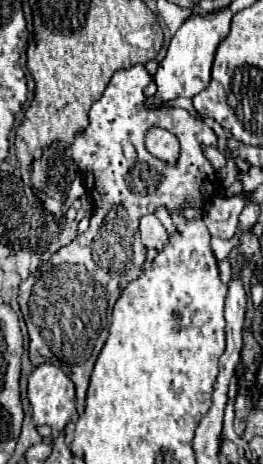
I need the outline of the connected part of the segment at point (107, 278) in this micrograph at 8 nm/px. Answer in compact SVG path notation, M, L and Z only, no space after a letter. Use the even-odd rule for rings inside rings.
M132 65L128 69L120 69L112 75L110 85L104 95L92 105L88 113L88 127L72 141L70 153L74 163L78 165L86 191L94 201L94 213L90 217L90 227L86 233L80 233L70 245L56 251L46 263L42 263L26 281L20 283L18 303L24 315L28 335L30 335L30 361L32 365L50 363L60 367L76 387L76 413L84 413L84 399L90 381L92 367L96 357L108 337L108 327L112 319L112 307L120 297L120 291L142 273L142 263L146 259L146 249L140 243L138 223L144 215L154 213L158 205L168 209L178 209L182 203L188 203L188 213L194 211L198 201L208 201L216 193L218 175L210 161L202 155L202 145L216 145L216 135L210 127L206 127L200 119L192 117L186 109L148 109L144 105L144 89L152 83L154 77L146 71L144 65ZM160 125L162 129L172 131L180 141L180 159L176 167L168 167L154 159L144 147L144 133ZM124 143L132 143L134 157L124 153Z

